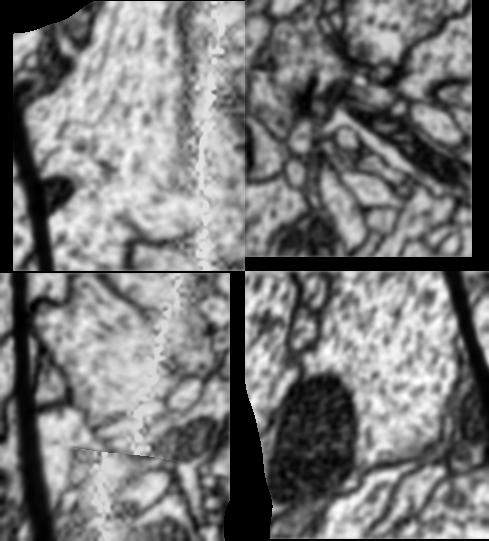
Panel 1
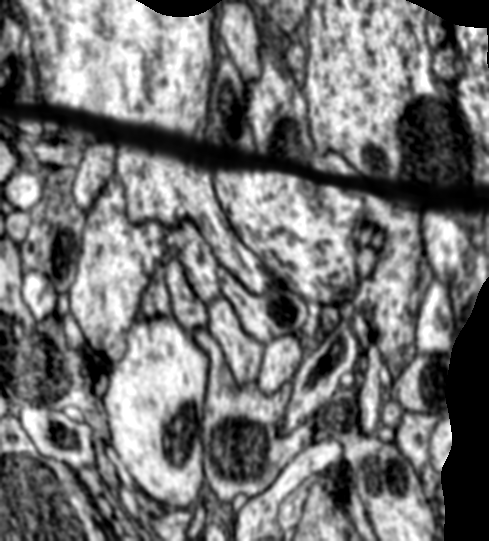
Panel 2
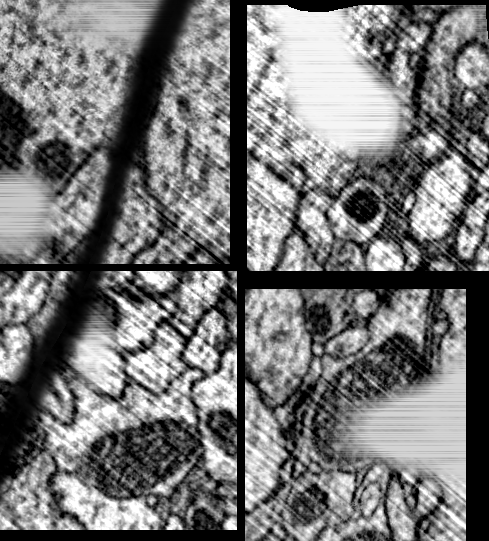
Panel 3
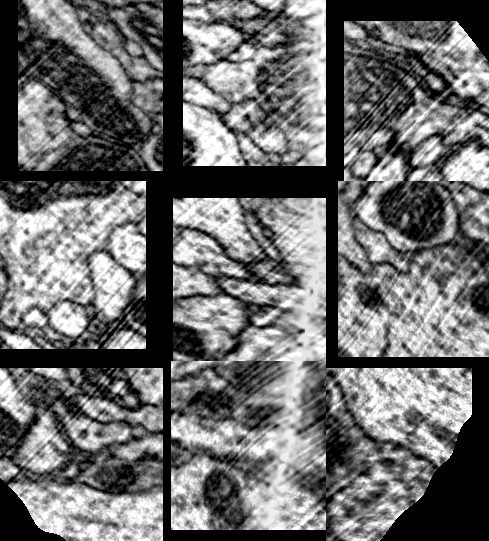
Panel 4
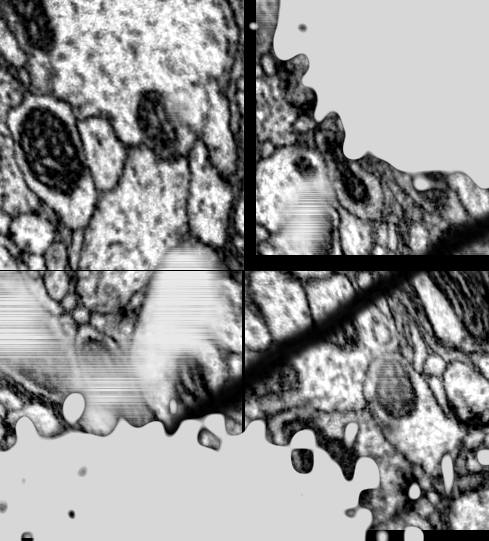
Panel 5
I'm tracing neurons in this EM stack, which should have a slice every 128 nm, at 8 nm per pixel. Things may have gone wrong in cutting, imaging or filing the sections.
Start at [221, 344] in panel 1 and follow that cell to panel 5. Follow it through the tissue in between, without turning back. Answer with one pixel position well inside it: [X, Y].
[36, 265]

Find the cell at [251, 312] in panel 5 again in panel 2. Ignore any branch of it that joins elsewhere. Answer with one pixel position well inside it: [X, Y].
[190, 311]

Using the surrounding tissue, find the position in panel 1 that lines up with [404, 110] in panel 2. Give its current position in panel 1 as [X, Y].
[351, 381]

